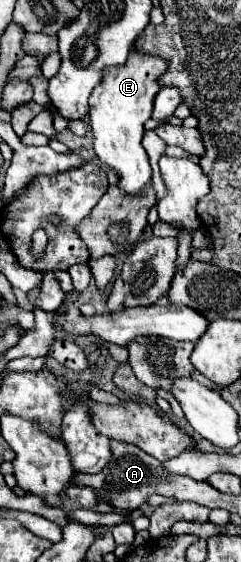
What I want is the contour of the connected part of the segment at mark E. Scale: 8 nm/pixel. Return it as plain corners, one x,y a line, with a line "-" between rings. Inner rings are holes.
136,50
130,52
124,66
110,68
104,80
92,90
90,96
90,132
94,136
94,152
100,164
118,174
118,188
126,196
136,196
152,180
152,166
148,154
142,148
144,122
152,114
152,100
158,94
158,76
166,70
166,62
156,56
142,56

